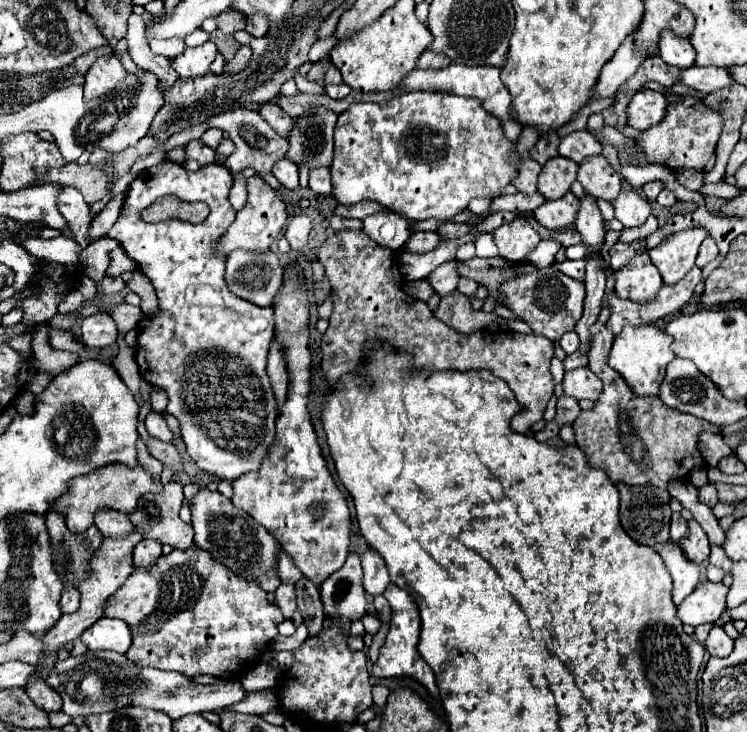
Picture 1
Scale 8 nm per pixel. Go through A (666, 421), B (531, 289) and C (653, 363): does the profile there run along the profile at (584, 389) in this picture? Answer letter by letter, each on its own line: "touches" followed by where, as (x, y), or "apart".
A: touches (599, 379)
B: apart
C: apart

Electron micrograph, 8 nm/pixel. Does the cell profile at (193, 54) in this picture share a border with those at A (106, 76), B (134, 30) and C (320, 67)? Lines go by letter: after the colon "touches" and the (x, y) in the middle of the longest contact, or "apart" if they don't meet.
A: apart
B: touches (175, 70)
C: apart

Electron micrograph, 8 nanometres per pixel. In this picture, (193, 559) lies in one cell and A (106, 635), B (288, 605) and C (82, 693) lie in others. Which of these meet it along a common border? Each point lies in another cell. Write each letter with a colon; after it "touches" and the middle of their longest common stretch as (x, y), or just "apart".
A: touches (128, 628)
B: touches (279, 611)
C: touches (156, 668)

